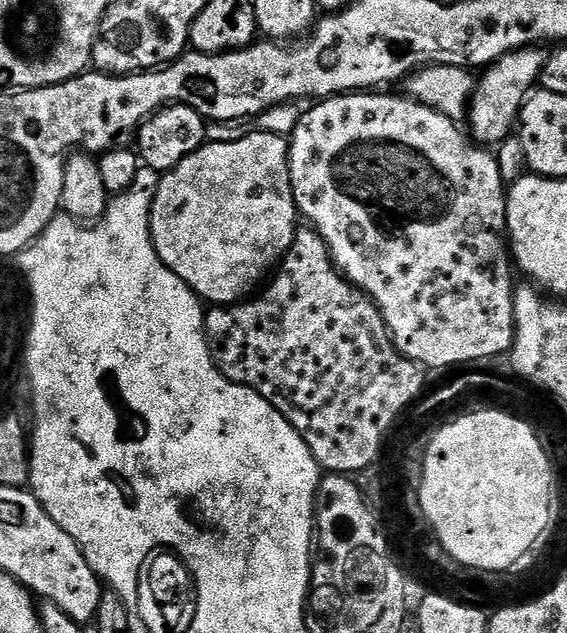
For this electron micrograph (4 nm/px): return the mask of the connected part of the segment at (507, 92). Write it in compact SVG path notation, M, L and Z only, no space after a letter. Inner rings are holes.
M538 46L521 48L519 52L503 56L501 60L489 65L481 73L470 101L468 113L469 135L479 145L498 146L512 136L520 120L522 105L526 103L532 89L539 83L546 65L547 53L542 51L543 49ZM533 84L535 85L533 86Z

